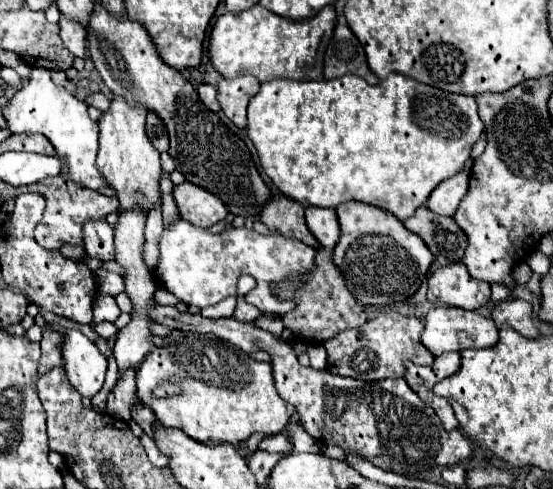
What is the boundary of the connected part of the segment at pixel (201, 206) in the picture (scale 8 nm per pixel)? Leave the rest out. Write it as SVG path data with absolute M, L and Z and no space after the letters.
M184 181L182 185L174 187L174 199L180 217L190 223L196 223L198 227L212 227L214 223L228 217L226 205L216 195L210 195L210 191L190 181Z

